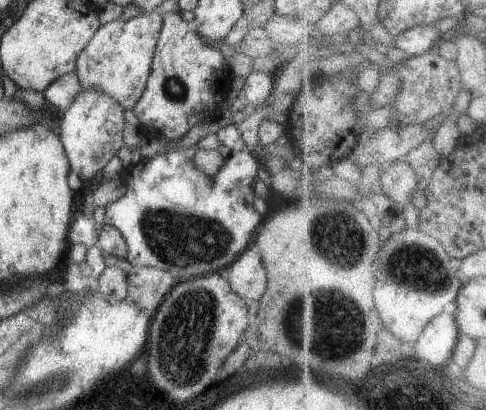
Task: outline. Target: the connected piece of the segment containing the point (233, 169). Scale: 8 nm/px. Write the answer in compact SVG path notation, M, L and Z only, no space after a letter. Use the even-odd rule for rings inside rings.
M215 133L209 134L201 140L198 140L196 148L187 147L178 151L169 149L167 152L161 153L152 159L142 159L131 167L125 168L124 173L120 177L123 182L127 184L128 190L118 200L106 206L106 216L103 218L103 225L115 227L123 235L128 248L126 256L127 261L135 267L151 267L170 272L178 281L219 272L222 268L229 266L245 249L248 248L250 242L255 240L257 228L265 219L265 217L253 207L253 202L255 202L255 193L252 186L255 185L257 170L259 170L259 167L261 166L261 163L258 162L254 155L250 155L250 152L247 150L232 151L217 138ZM196 148L205 148L205 150L215 149L217 152L221 152L221 156L223 156L223 166L221 166L221 170L219 170L217 174L207 176L195 166L195 163L193 162L193 155L195 154Z

